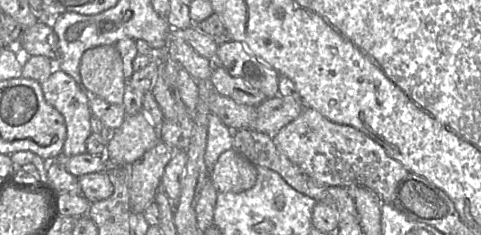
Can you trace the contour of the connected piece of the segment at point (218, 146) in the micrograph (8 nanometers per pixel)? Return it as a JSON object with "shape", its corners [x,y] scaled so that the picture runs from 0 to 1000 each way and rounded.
{"shape":[[[437,481],[430,515],[426,638],[430,715],[437,719],[455,664],[478,634],[484,634],[484,553],[474,545],[449,485]]]}

